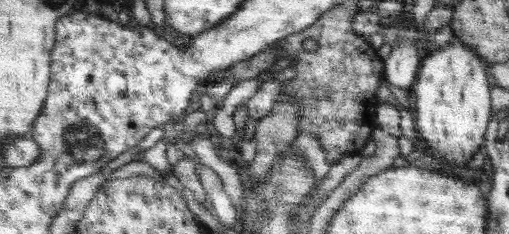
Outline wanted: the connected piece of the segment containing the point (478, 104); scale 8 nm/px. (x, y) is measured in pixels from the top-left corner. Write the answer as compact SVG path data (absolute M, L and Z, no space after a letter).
M453 36L443 48L431 52L421 64L415 84L417 118L415 128L421 138L437 150L441 158L461 166L483 144L483 130L489 120L489 82L485 66L473 54L473 46Z

